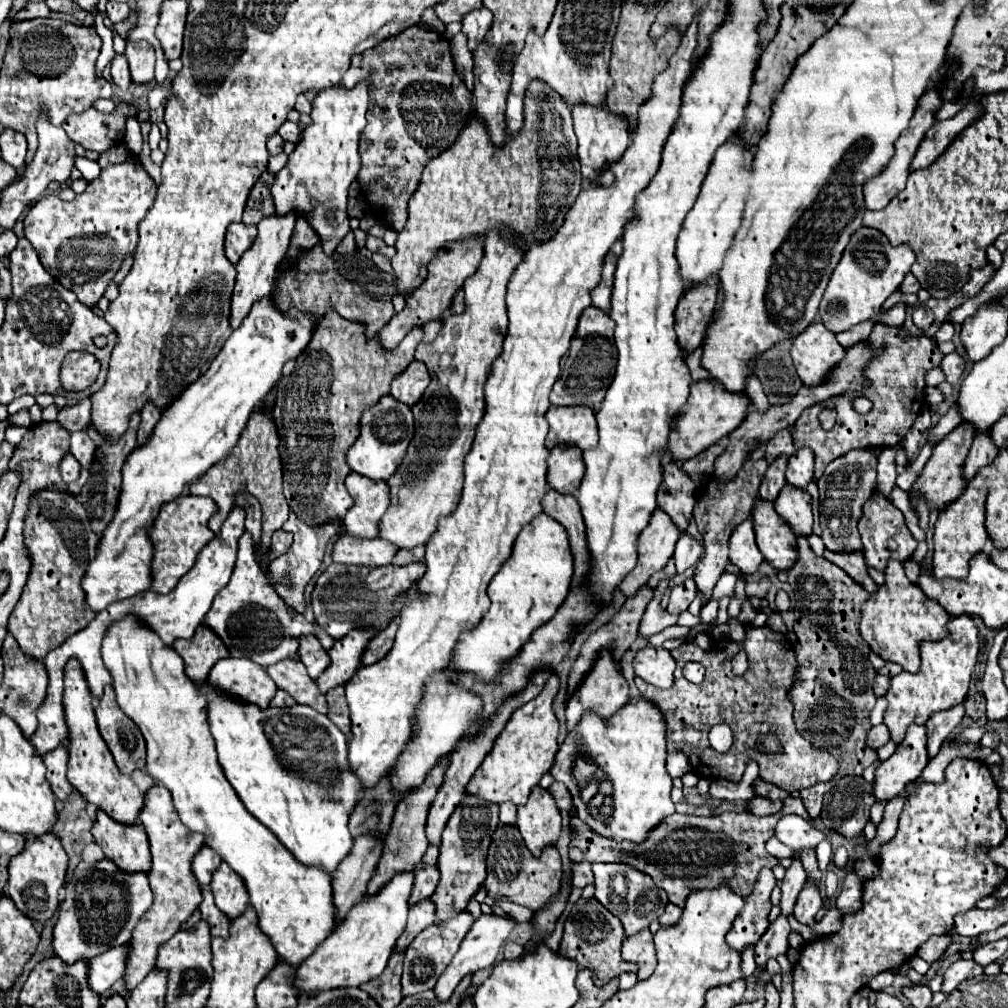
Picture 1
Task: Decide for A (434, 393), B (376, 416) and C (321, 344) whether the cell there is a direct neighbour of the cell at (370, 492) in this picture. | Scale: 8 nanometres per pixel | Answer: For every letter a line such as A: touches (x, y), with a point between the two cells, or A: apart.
A: touches (386, 510)
B: touches (369, 478)
C: touches (350, 496)

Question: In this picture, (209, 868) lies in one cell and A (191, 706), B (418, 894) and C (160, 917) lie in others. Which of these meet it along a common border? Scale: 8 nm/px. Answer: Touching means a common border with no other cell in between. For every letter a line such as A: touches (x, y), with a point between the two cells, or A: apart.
A: touches (214, 851)
B: apart
C: touches (192, 869)

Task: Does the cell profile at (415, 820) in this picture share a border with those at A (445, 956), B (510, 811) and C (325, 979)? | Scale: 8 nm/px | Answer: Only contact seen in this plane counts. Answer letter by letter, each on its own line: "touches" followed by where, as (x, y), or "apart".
A: apart
B: apart
C: touches (388, 882)

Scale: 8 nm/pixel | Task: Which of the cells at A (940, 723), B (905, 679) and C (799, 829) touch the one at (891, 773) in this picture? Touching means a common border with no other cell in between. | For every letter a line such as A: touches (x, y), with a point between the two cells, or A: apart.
A: touches (926, 741)
B: touches (907, 728)
C: apart

